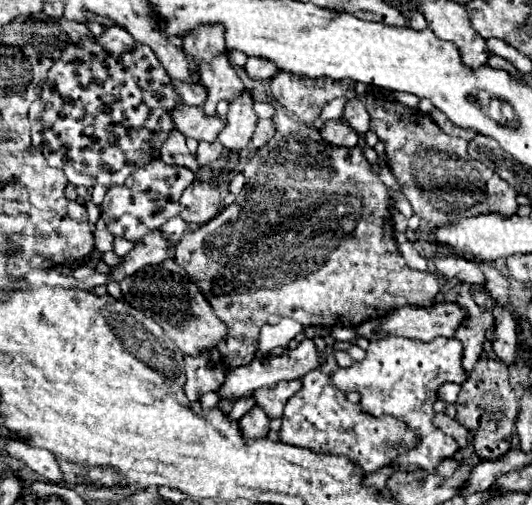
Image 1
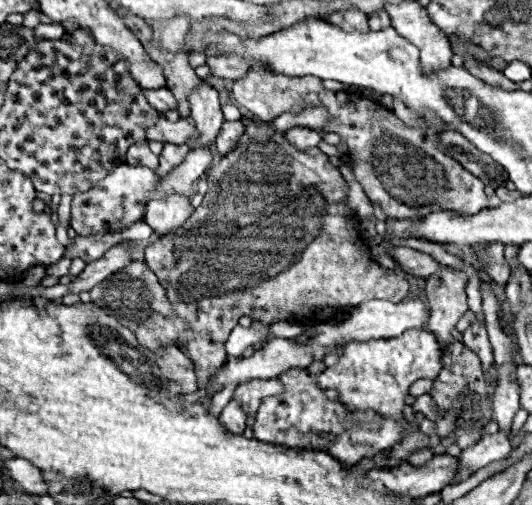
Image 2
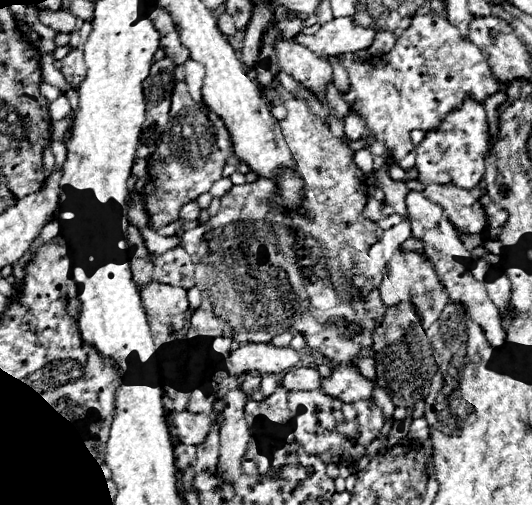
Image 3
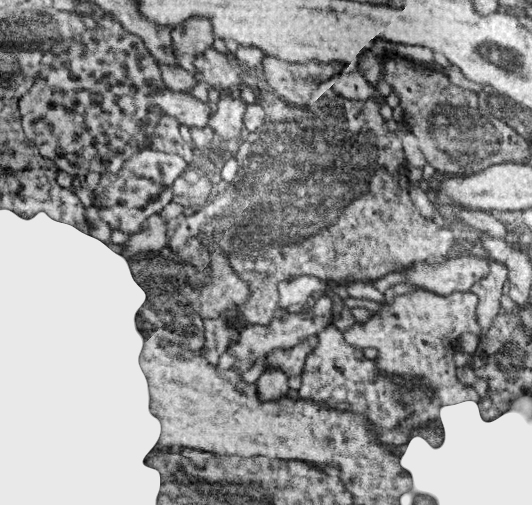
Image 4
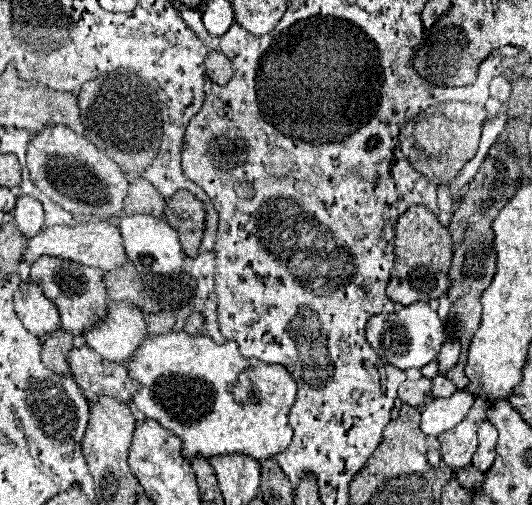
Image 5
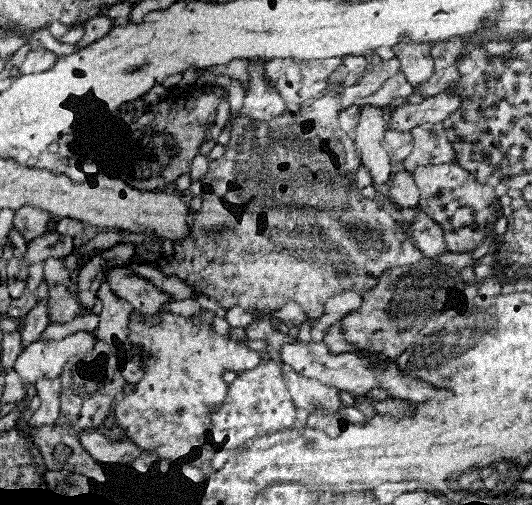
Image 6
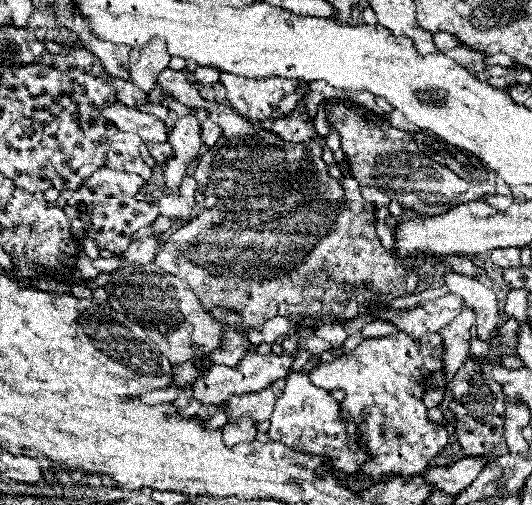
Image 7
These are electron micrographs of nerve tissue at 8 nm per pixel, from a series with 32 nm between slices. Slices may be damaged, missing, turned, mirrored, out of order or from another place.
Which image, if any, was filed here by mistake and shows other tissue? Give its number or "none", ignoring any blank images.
5

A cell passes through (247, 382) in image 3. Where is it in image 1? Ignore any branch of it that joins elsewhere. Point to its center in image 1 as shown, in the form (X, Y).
(207, 152)

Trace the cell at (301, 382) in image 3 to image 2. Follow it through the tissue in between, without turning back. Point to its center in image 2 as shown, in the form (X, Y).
(166, 216)

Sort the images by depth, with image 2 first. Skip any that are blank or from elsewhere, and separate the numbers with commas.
2, 1, 4, 7, 6, 3

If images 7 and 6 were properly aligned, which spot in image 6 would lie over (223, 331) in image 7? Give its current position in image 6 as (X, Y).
(347, 320)

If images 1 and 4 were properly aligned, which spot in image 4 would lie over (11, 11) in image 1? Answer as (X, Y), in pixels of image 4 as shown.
(0, 3)

